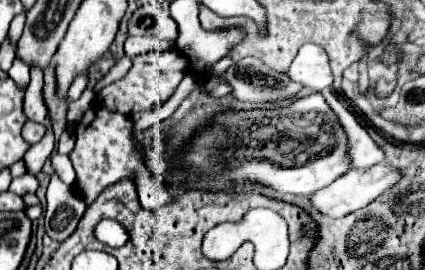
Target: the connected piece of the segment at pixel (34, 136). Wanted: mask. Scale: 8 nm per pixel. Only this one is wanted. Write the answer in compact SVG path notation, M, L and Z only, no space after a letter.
M27 121L27 123L23 125L23 139L25 139L29 145L41 141L43 135L45 135L45 127L43 127L43 125L33 123L33 121Z

